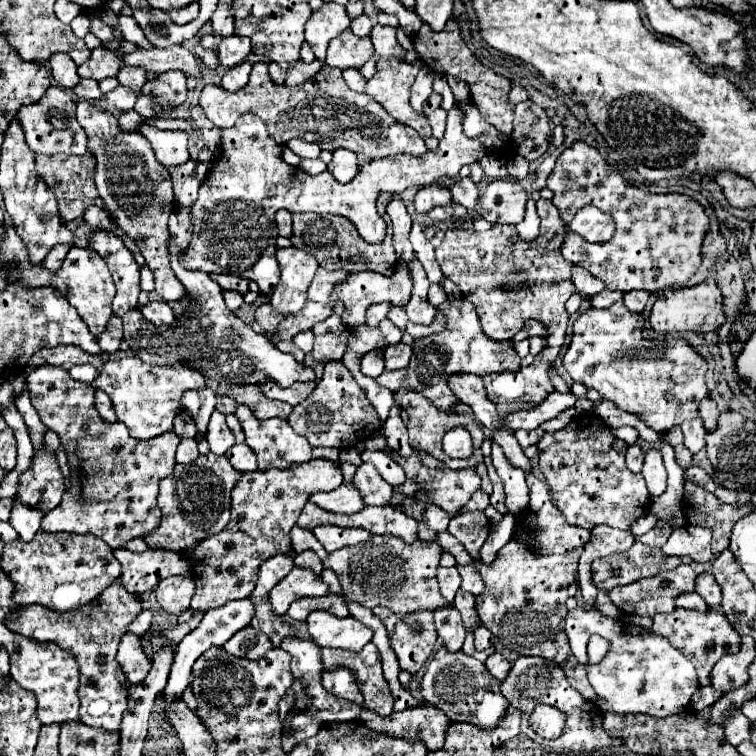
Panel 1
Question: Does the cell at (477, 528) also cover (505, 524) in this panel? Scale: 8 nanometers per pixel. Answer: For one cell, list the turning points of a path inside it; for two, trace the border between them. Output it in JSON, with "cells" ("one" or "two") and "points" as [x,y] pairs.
{"cells":"two","points":[[480,560],[480,549],[482,548],[484,541],[486,541],[487,539],[488,533],[491,529],[491,524]]}

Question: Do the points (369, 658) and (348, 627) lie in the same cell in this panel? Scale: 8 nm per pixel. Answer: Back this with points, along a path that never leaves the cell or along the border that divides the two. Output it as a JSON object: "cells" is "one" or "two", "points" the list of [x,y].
{"cells":"two","points":[[321,648],[345,649],[346,651],[359,653],[368,643],[371,642]]}

